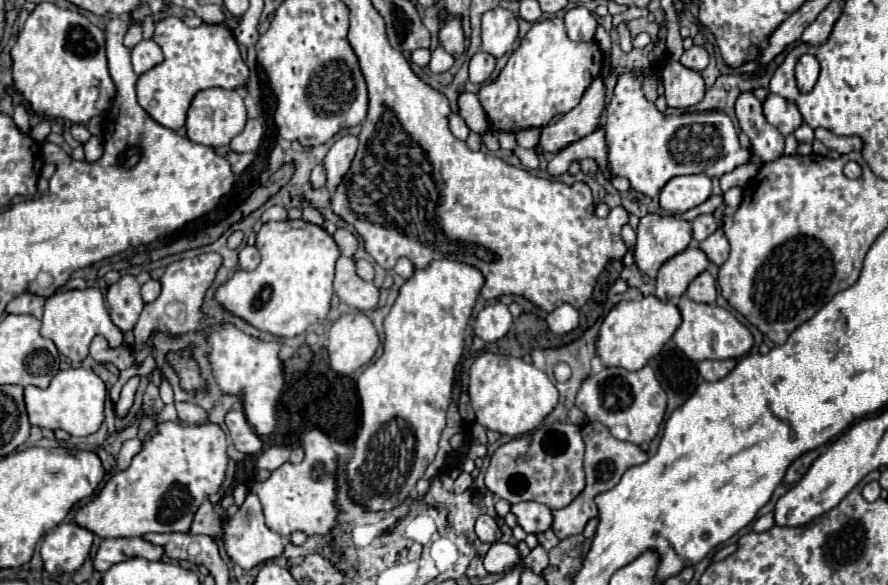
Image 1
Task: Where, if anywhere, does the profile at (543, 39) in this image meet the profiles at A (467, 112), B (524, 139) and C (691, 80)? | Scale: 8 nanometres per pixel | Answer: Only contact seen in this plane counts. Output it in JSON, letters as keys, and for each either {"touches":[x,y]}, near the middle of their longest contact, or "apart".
{"A":{"touches":[482,107]},"B":{"touches":[527,127]},"C":"apart"}

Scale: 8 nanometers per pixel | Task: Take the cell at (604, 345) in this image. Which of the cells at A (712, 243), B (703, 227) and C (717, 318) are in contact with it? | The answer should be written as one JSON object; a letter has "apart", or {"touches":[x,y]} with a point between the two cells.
{"A":"apart","B":"apart","C":{"touches":[681,320]}}

